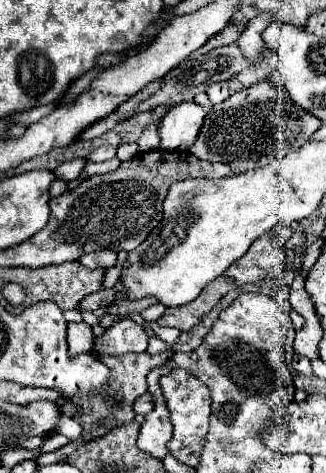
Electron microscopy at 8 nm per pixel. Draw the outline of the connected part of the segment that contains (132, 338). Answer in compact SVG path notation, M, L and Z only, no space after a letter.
M131 319L117 321L103 333L103 337L95 339L97 355L121 355L127 351L143 353L145 349L147 349L147 333L143 325L137 325Z

